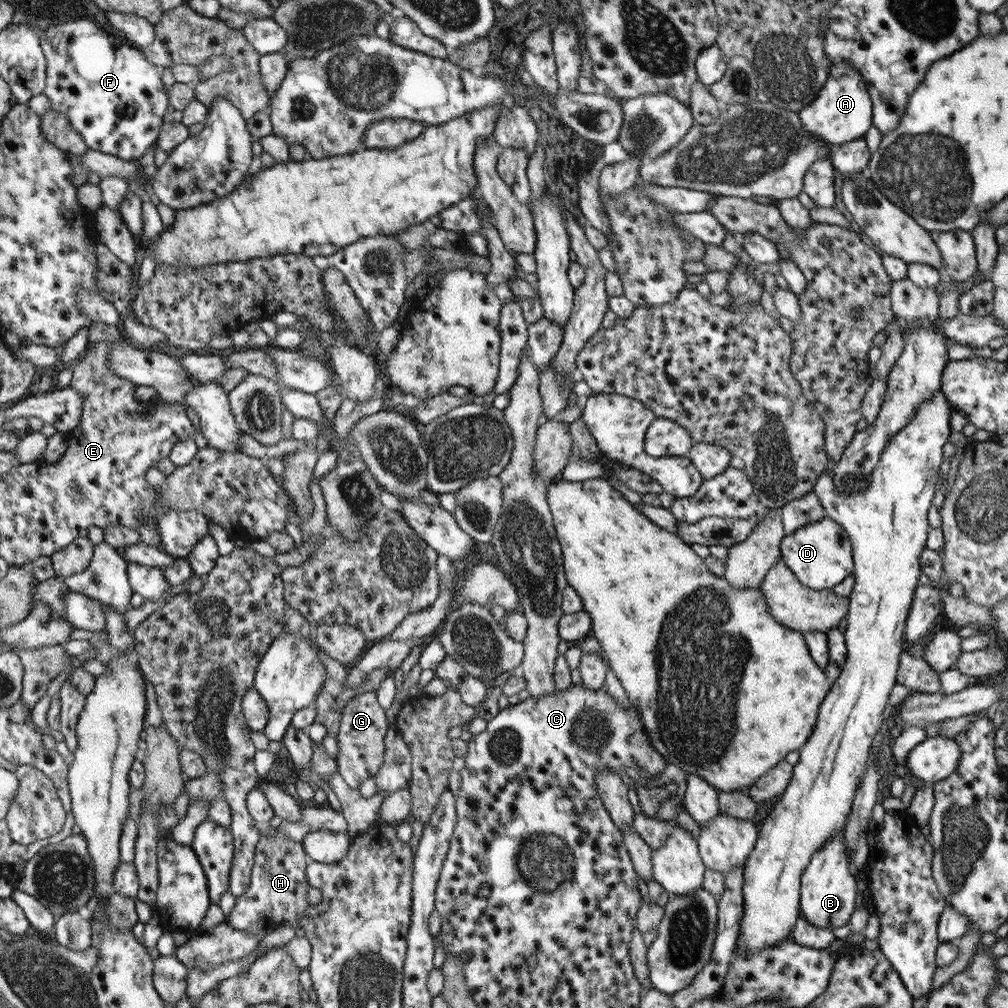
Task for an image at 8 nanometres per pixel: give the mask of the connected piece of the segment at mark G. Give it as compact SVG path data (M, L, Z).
M377 690L362 691L361 694L346 701L341 708L340 727L337 734L339 753L335 761L337 771L346 780L346 785L357 790L365 781L375 777L382 769L386 756L386 738L389 729L388 718L384 708L378 706Z

